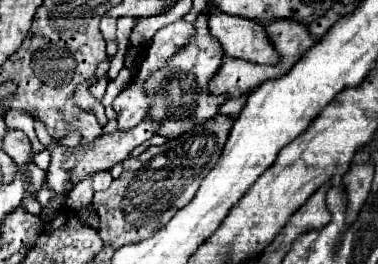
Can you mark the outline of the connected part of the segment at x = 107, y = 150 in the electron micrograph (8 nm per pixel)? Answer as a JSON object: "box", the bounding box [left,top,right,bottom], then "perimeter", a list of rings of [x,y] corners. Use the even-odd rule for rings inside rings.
{"box":[36,118,158,192],"perimeter":[[[146,118],[142,120],[142,124],[138,124],[136,128],[132,128],[130,132],[114,132],[114,134],[102,134],[98,136],[98,140],[90,142],[88,146],[76,146],[76,148],[66,148],[66,146],[60,146],[58,142],[54,142],[50,138],[50,134],[46,132],[46,126],[36,120],[36,136],[38,140],[46,146],[46,148],[52,148],[52,162],[50,162],[50,168],[48,168],[48,174],[46,174],[46,182],[48,186],[54,190],[54,192],[70,192],[70,188],[74,188],[74,184],[78,184],[80,180],[84,180],[86,176],[92,176],[96,172],[102,172],[102,170],[112,170],[114,164],[120,164],[128,158],[128,154],[142,142],[146,142],[148,138],[154,136],[154,132],[158,130],[158,122]]]}

